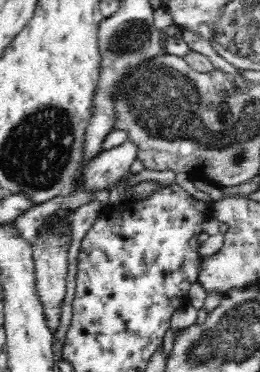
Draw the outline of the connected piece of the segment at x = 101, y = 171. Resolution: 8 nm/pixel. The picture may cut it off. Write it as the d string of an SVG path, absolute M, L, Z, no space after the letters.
M130 141L111 150L104 150L88 165L84 173L84 190L96 192L107 189L124 178L132 163L138 158L140 147Z

